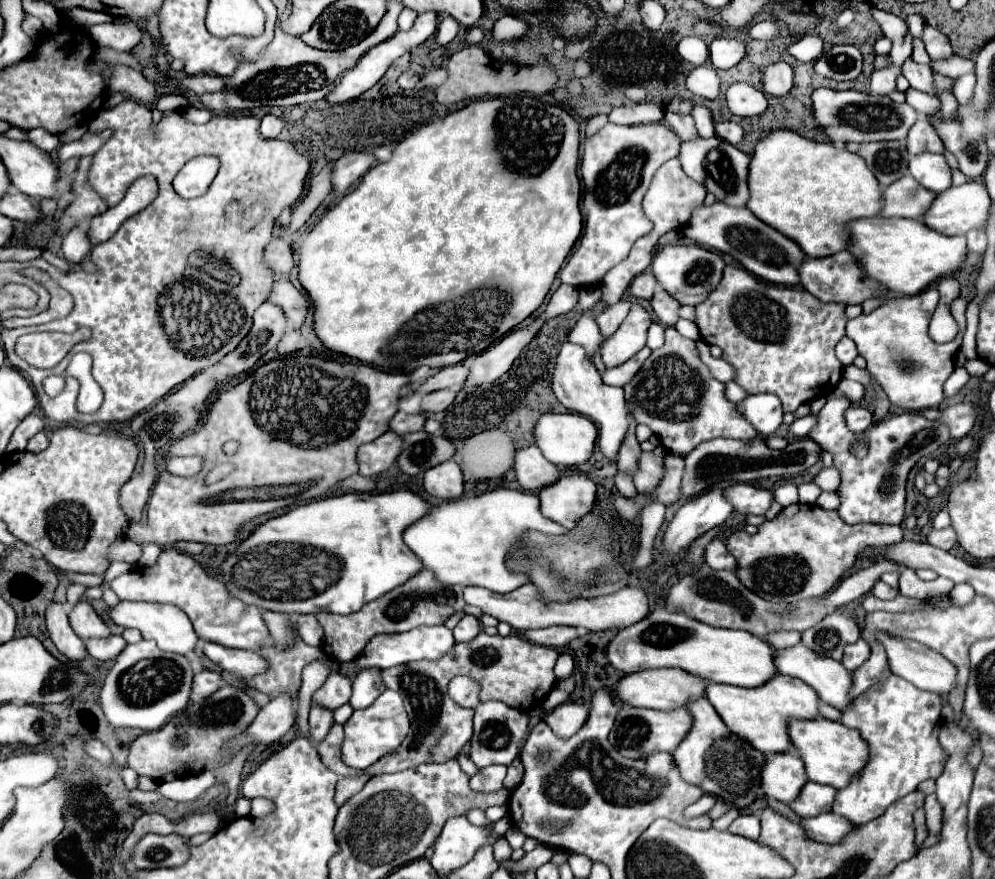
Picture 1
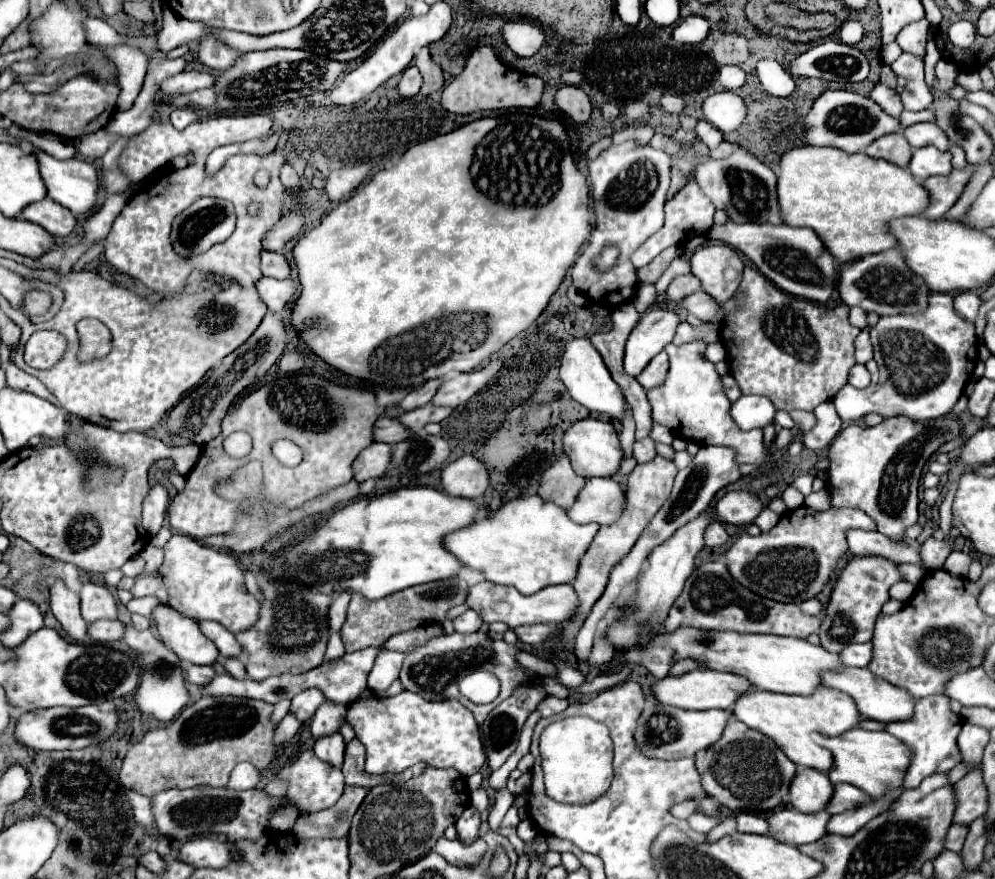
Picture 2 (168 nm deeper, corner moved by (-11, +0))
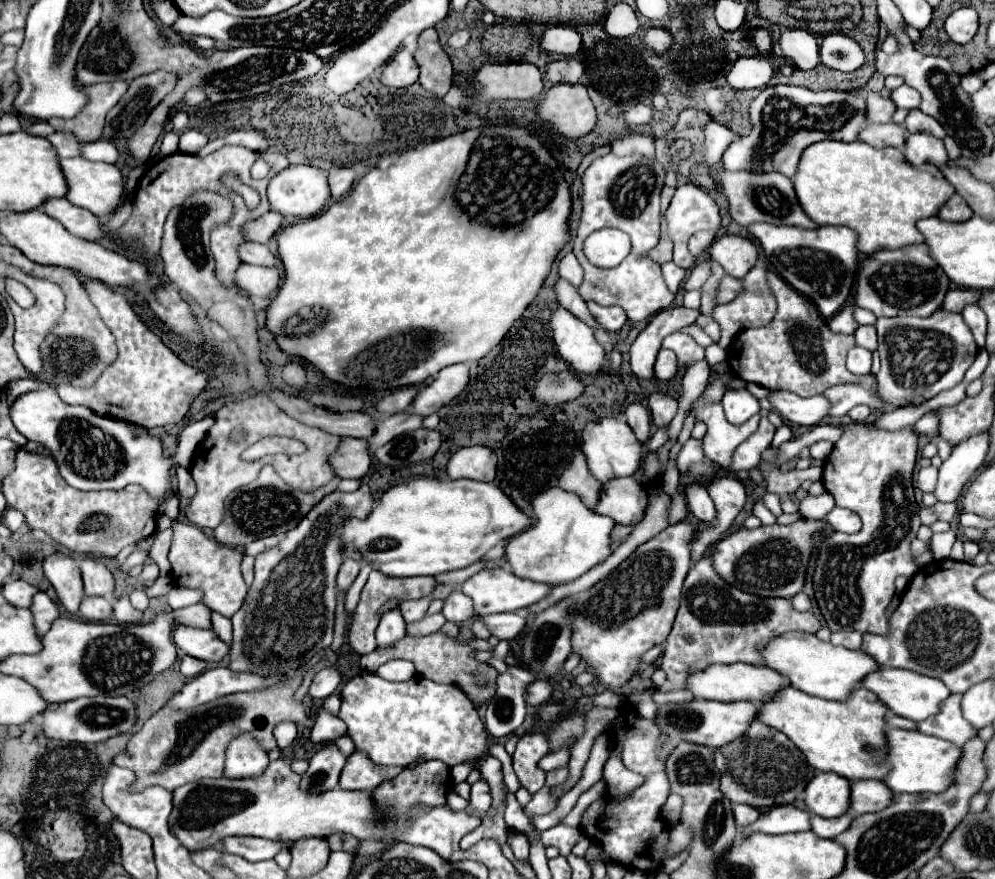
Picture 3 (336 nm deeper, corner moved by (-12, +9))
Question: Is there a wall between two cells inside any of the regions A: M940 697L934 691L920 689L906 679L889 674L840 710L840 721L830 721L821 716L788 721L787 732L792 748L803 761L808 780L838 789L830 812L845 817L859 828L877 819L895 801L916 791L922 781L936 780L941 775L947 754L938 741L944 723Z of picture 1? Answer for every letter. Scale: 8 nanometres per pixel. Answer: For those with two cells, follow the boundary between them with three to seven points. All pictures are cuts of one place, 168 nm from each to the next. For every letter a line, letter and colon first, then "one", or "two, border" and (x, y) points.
A: two, border (839, 722), (853, 727), (860, 734), (866, 742), (867, 757), (863, 766), (838, 790)

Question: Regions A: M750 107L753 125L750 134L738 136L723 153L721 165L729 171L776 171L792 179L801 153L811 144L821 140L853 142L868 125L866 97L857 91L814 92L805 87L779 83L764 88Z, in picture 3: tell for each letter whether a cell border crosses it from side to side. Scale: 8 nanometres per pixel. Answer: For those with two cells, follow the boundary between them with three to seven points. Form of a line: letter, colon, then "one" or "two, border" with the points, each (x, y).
A: one

